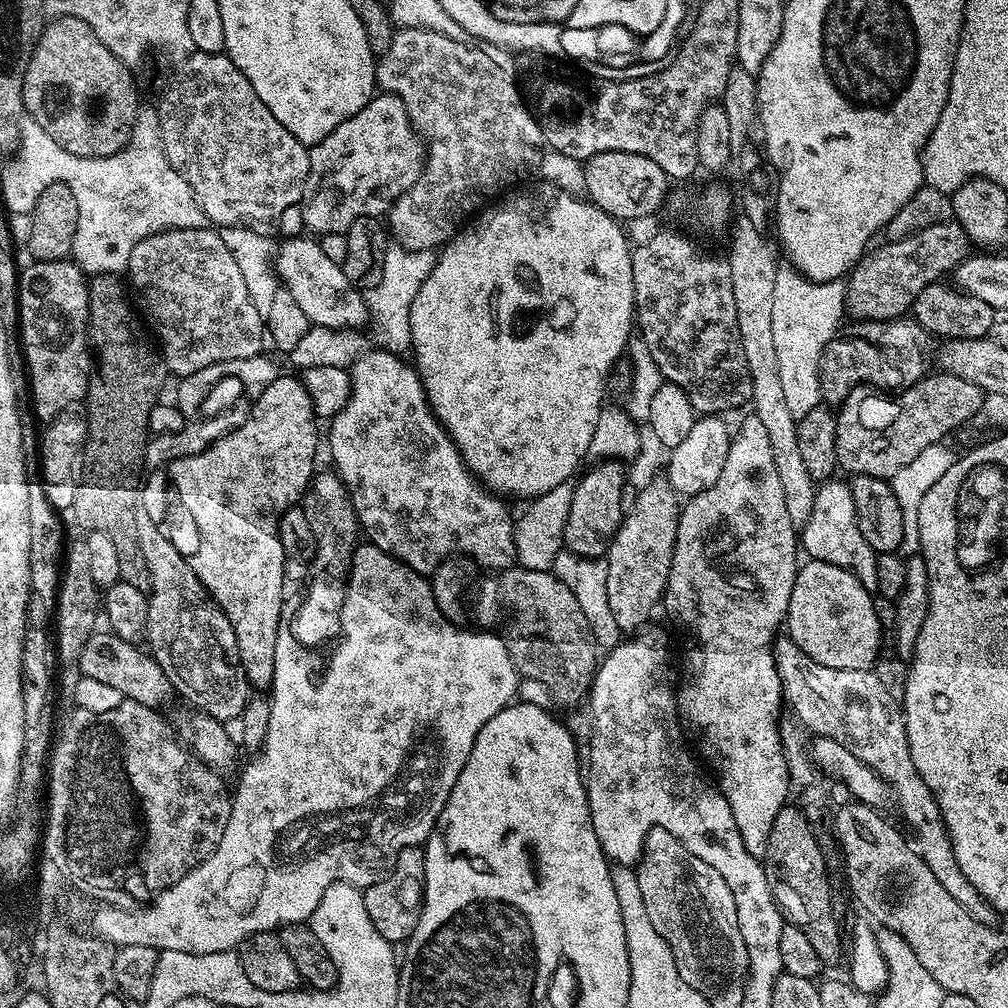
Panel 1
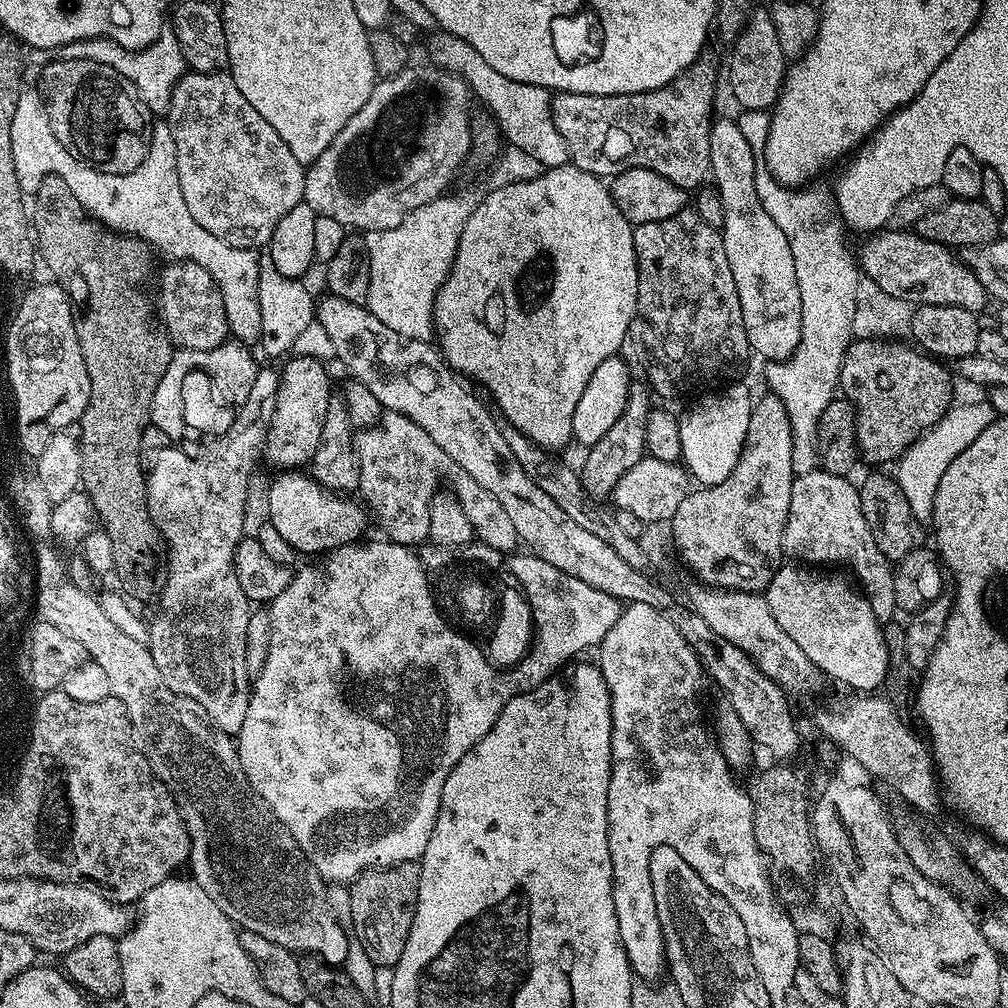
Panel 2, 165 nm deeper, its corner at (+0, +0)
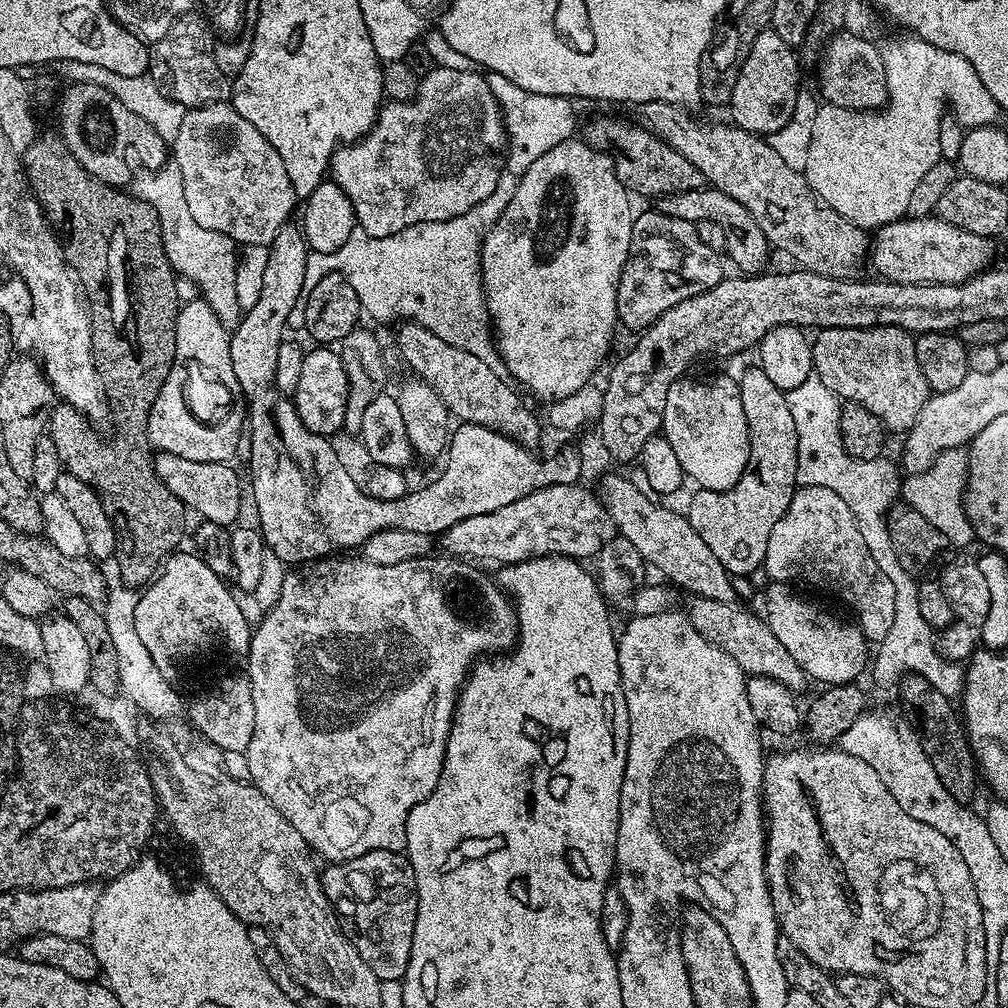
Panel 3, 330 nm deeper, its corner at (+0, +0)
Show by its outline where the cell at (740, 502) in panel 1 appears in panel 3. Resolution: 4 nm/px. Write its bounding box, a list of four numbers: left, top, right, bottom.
[686,366,798,578]

